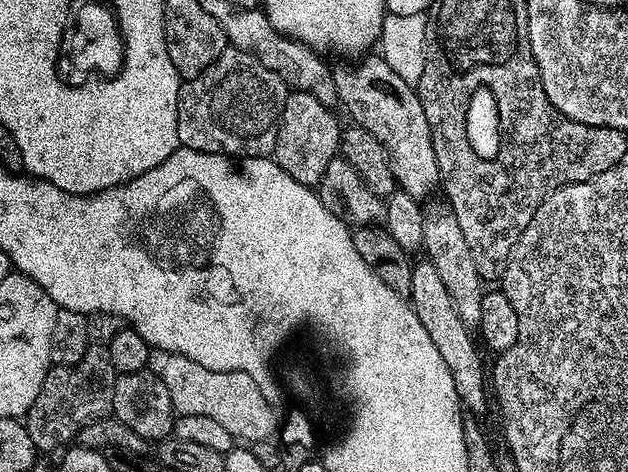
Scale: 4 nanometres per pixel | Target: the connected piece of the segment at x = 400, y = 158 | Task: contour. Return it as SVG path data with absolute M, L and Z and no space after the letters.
M370 53L361 60L359 67L337 67L333 68L334 84L338 94L338 103L348 114L357 126L368 129L384 149L388 149L390 154L390 164L394 174L394 182L404 193L408 193L412 198L422 201L439 186L438 166L436 165L436 153L432 149L432 137L428 129L428 117L424 117L424 105L420 105L420 97L417 90L411 84L406 83L392 73L388 61L384 61L381 54Z

